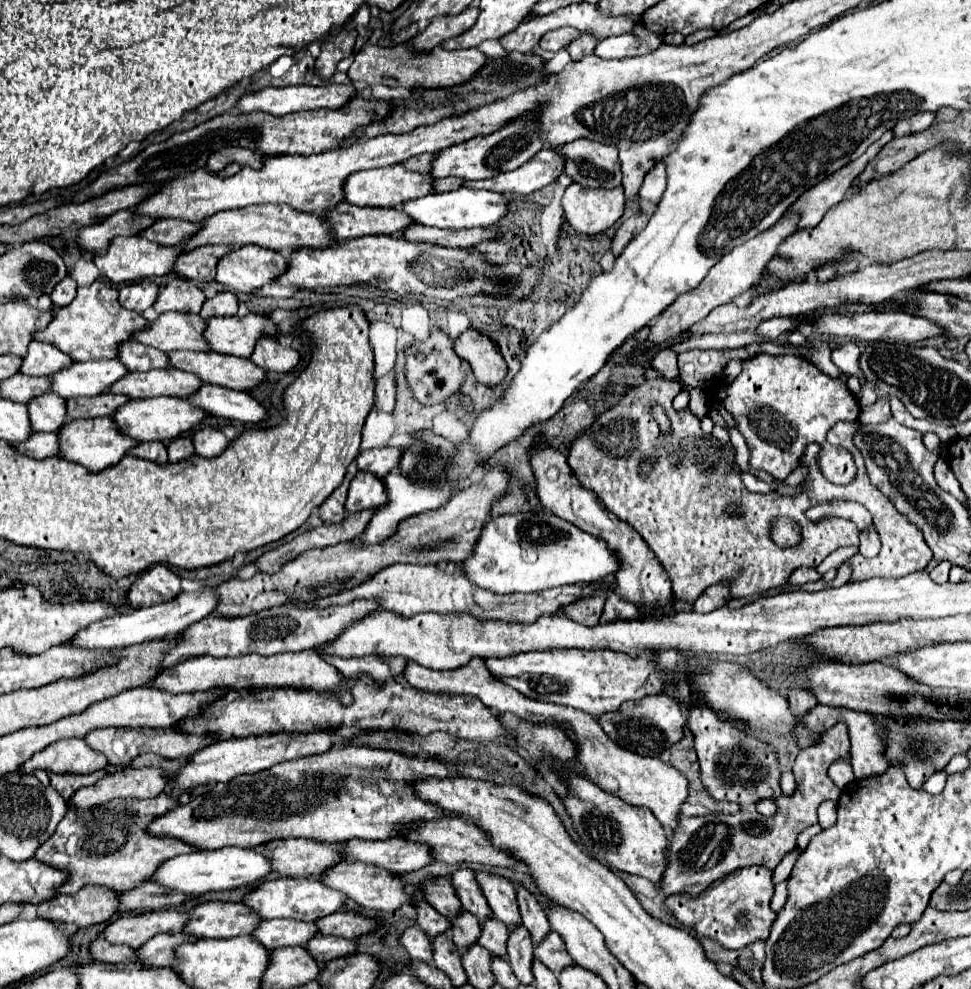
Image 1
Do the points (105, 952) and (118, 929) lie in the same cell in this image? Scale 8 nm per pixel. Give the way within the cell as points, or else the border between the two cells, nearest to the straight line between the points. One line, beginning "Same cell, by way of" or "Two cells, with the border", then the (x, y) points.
Two cells, with the border (100, 937), (102, 937), (102, 939), (107, 940), (107, 942), (110, 942), (111, 944), (127, 945), (131, 948), (134, 948), (134, 950)

